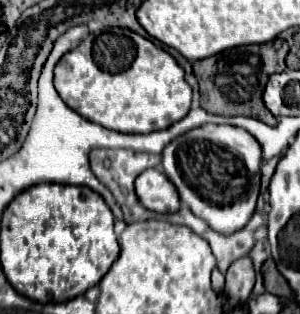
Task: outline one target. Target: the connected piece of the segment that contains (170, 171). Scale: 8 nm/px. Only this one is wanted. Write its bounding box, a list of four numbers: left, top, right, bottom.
[161,124,261,234]

